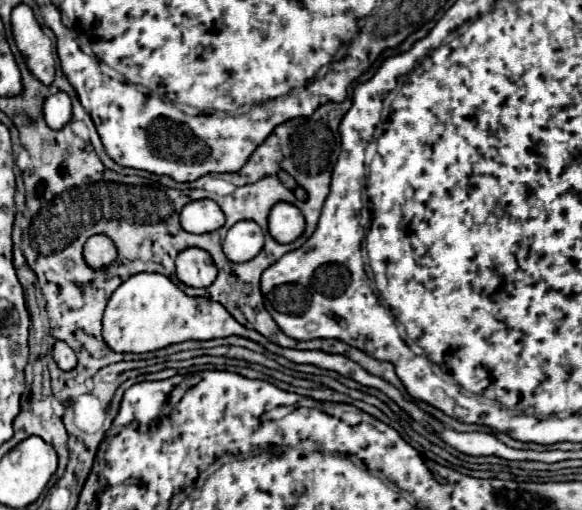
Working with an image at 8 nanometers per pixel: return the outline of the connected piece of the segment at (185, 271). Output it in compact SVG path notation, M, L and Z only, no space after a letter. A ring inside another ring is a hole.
M189 247L177 255L177 277L189 287L209 287L217 279L217 267L203 249Z

